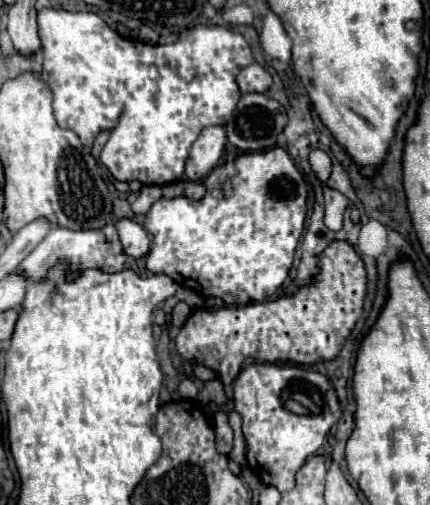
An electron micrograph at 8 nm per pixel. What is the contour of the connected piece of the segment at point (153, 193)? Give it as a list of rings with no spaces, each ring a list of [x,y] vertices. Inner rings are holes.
[[[143,186],[137,200],[131,204],[132,211],[135,214],[145,214],[159,198],[163,198],[163,188],[161,186]]]

